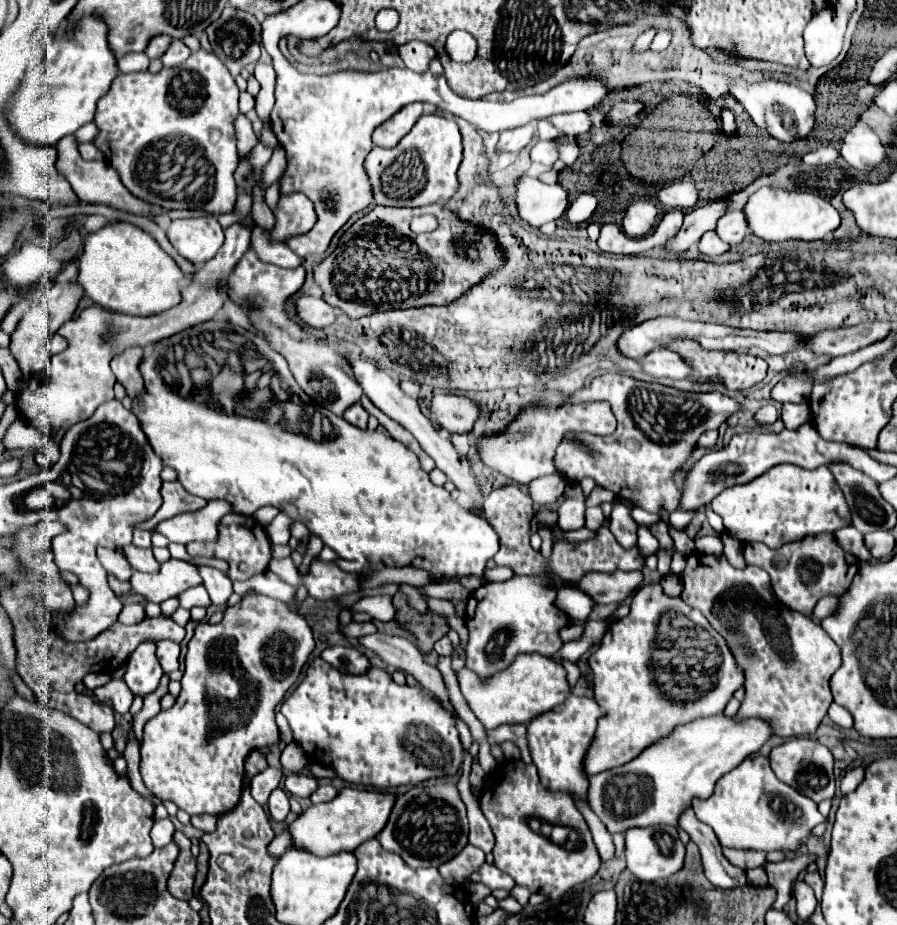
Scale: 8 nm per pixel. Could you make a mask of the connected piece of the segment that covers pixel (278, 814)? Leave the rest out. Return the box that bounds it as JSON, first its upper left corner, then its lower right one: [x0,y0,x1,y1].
[269,788,289,820]

